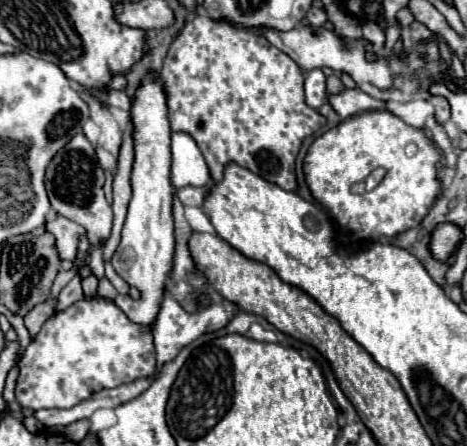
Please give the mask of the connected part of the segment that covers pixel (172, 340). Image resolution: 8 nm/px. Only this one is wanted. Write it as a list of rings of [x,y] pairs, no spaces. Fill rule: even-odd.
[[[165,294],[161,306],[159,306],[159,314],[155,318],[155,326],[153,326],[153,336],[155,336],[155,350],[157,350],[157,368],[161,368],[165,362],[171,362],[177,352],[191,344],[193,340],[197,340],[201,334],[205,332],[211,332],[211,330],[221,330],[223,326],[227,326],[233,316],[239,312],[239,306],[235,306],[233,302],[229,300],[221,300],[221,302],[213,302],[211,306],[207,308],[201,308],[199,312],[185,312],[169,294]]]

